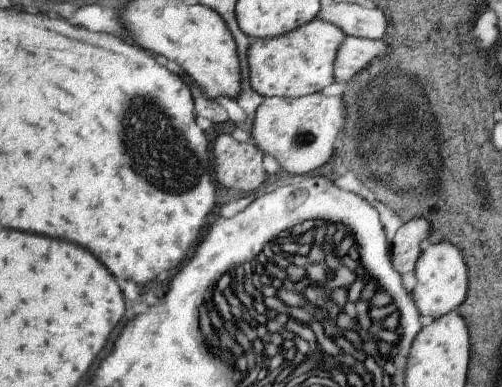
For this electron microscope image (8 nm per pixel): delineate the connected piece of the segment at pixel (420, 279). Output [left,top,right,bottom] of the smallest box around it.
[410,243,470,319]

